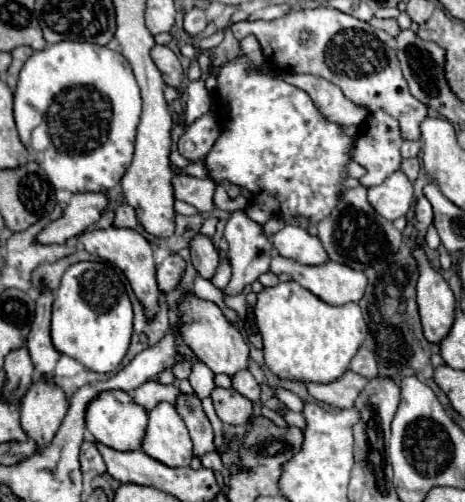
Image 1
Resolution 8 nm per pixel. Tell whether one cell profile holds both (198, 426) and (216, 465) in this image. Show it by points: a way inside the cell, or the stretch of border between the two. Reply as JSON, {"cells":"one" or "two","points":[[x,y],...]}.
{"cells":"two","points":[[202,460],[202,457],[205,457],[208,453],[211,453],[212,451],[216,450]]}

